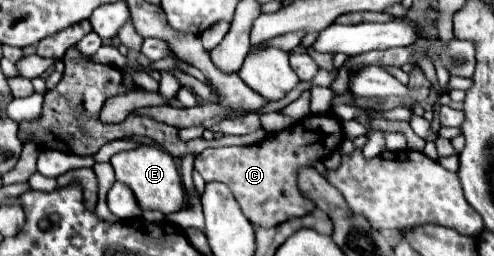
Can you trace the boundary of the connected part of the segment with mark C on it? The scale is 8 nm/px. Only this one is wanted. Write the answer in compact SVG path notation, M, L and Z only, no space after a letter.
M332 114L310 116L294 124L292 128L268 134L262 142L252 146L224 146L206 148L196 156L194 168L204 182L222 182L230 188L244 216L262 228L272 228L290 218L304 216L314 210L314 204L298 192L296 172L302 166L314 166L314 162L326 158L334 148L342 144L342 126Z

